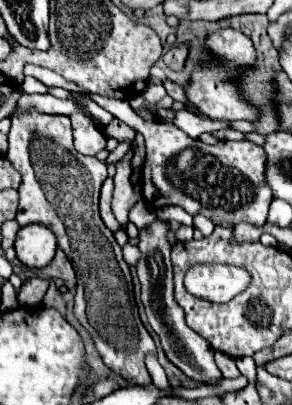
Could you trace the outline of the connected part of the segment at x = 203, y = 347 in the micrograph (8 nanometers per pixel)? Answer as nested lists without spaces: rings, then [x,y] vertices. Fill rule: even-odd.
[[[155,220],[145,230],[139,232],[139,250],[141,260],[137,264],[137,276],[141,282],[141,302],[145,306],[147,320],[155,334],[161,340],[161,348],[169,362],[173,362],[185,376],[191,380],[203,382],[207,386],[215,386],[221,382],[223,374],[217,368],[213,360],[213,348],[209,342],[205,342],[195,330],[191,330],[185,324],[185,312],[173,298],[173,268],[171,268],[171,246],[167,242],[167,224],[161,220]]]

